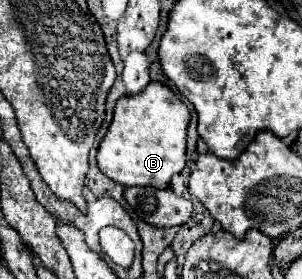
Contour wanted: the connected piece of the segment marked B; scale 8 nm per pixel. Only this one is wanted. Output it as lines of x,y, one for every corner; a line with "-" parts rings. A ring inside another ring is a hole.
150,82
142,92
116,102
112,124
98,148
98,168
122,186
166,188
170,178
186,164
186,128
190,112
184,102
162,82

